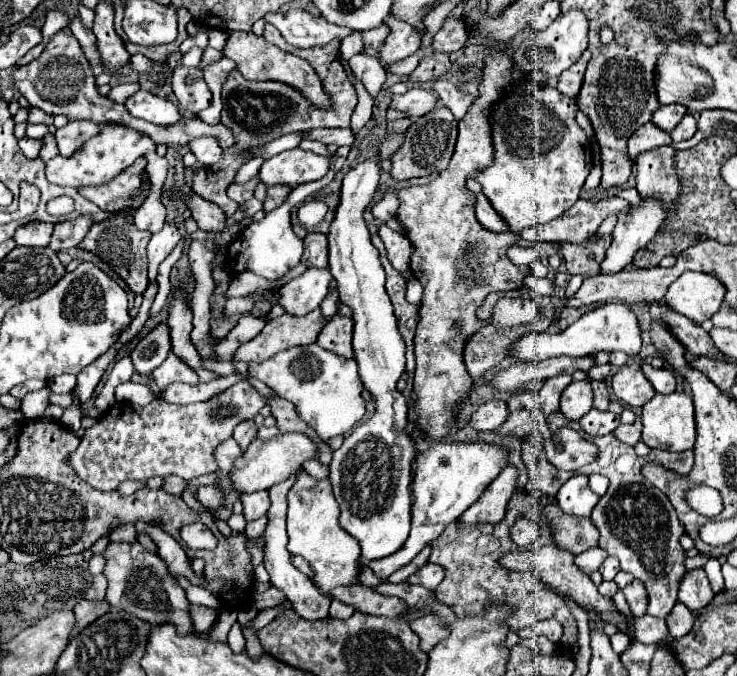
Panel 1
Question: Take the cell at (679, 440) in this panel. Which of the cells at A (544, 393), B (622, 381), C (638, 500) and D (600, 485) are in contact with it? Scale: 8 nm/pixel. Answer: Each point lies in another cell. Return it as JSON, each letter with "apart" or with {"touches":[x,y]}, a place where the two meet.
{"A":"apart","B":{"touches":[648,400]},"C":{"touches":[671,450]},"D":"apart"}

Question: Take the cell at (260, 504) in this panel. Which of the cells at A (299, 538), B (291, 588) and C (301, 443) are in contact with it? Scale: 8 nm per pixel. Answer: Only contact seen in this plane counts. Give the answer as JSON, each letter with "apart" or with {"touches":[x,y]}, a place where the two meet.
{"A":"apart","B":{"touches":[270,501]},"C":{"touches":[254,491]}}

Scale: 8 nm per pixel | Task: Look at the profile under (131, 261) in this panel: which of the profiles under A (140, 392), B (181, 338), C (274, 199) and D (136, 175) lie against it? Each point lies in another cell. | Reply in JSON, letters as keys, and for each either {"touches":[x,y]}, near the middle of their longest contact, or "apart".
{"A":"apart","B":"apart","C":"apart","D":{"touches":[127,208]}}

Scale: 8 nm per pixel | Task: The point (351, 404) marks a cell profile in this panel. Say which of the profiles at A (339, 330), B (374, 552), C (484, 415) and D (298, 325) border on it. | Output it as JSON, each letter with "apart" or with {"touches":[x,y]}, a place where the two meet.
{"A":{"touches":[333,352]},"B":{"touches":[358,372]},"C":"apart","D":{"touches":[280,351]}}

